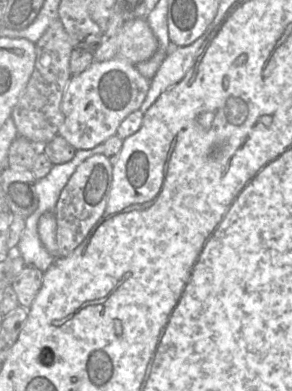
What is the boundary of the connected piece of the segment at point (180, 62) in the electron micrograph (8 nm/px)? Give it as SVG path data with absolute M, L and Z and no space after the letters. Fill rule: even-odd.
M200 38L190 46L173 47L170 50L150 81L149 90L140 111L145 113L162 93L183 80L193 65L202 41L203 39Z

